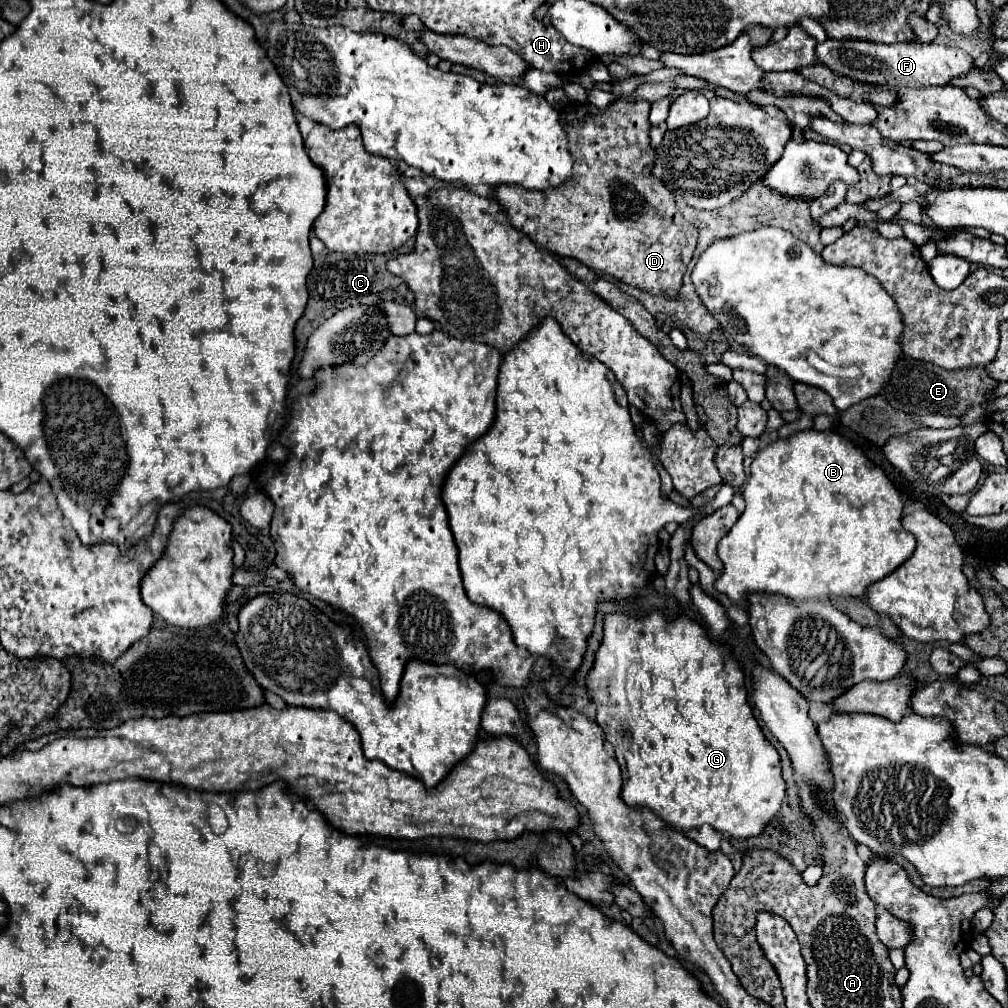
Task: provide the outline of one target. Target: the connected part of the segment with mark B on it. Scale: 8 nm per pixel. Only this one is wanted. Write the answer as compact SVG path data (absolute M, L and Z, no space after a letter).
M805 429L757 451L743 499L747 503L745 511L719 541L723 573L715 581L715 589L739 607L747 607L749 591L783 593L795 601L813 601L827 595L861 597L869 583L883 579L907 561L917 545L915 537L901 525L903 501L893 481L837 431Z

